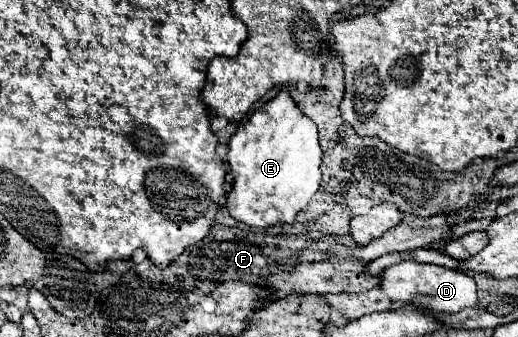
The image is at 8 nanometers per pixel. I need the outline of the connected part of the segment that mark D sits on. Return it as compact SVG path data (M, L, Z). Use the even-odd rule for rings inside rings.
M401 261L397 265L391 265L381 273L381 289L391 301L415 301L417 305L431 307L438 313L457 313L466 307L477 307L477 287L473 277L439 265L413 261Z

